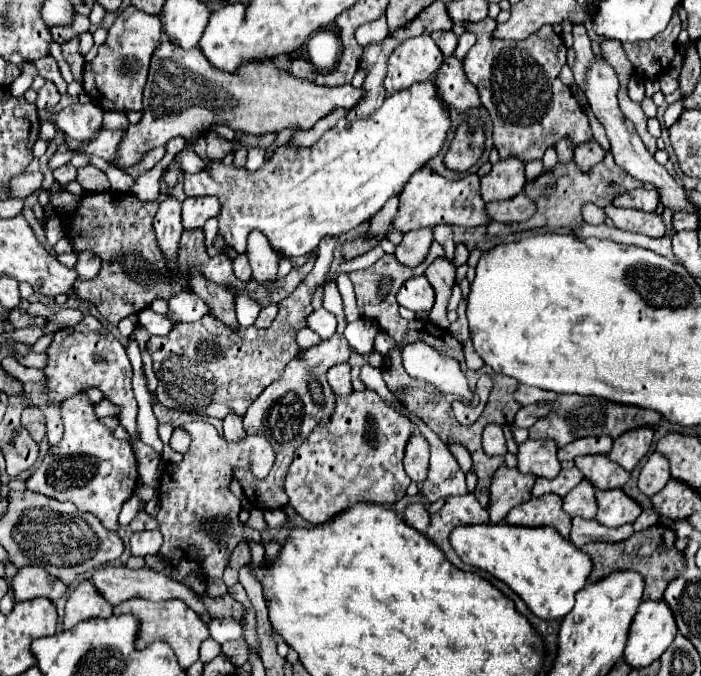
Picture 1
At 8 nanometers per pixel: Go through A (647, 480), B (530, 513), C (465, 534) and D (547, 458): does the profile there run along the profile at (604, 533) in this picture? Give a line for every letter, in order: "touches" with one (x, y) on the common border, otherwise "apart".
A: apart
B: touches (570, 528)
C: touches (573, 543)
D: apart

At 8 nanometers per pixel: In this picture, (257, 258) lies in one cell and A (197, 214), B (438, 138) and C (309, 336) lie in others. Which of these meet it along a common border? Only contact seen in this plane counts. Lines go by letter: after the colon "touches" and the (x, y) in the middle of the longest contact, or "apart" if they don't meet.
A: apart
B: touches (266, 237)
C: apart

